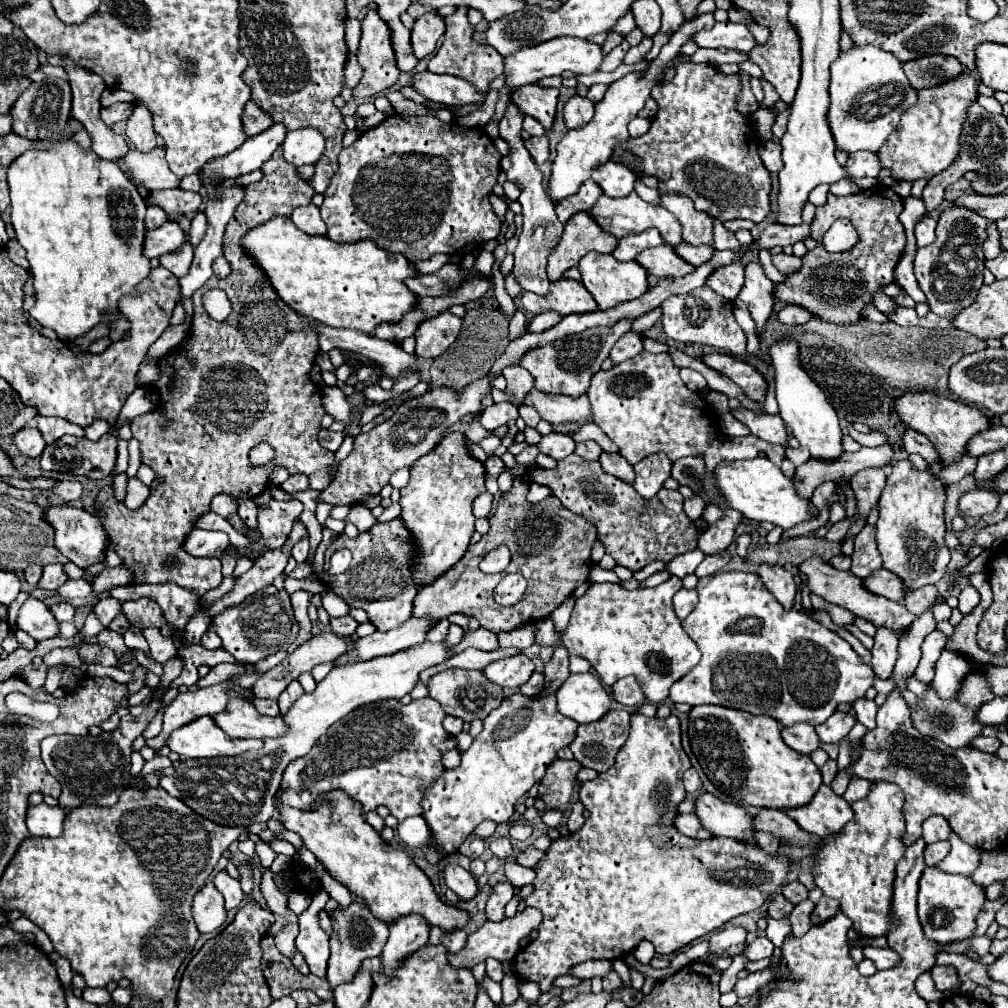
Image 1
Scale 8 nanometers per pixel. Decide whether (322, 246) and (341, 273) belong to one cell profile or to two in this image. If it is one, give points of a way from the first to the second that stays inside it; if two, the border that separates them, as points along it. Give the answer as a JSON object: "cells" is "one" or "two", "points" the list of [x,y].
{"cells":"one","points":[[332,260]]}

